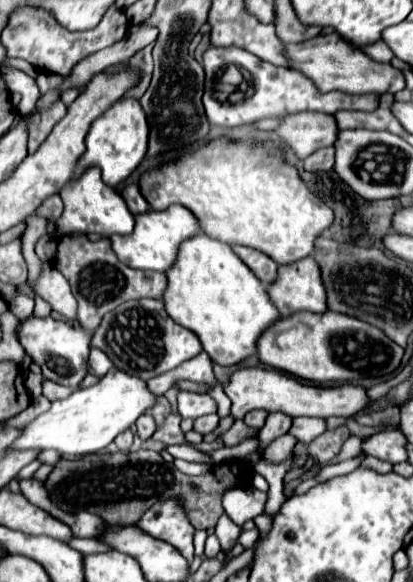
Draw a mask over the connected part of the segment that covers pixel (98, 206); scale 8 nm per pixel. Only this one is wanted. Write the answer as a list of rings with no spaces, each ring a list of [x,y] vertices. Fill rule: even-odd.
[[[89,167],[81,173],[81,177],[69,181],[59,191],[59,197],[63,199],[65,211],[57,219],[57,223],[49,227],[49,235],[65,235],[71,231],[81,231],[81,233],[99,233],[101,237],[109,237],[113,233],[129,235],[133,231],[131,211],[127,209],[123,197],[115,189],[103,183],[99,167]]]

